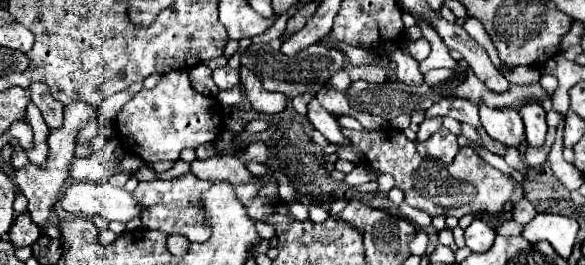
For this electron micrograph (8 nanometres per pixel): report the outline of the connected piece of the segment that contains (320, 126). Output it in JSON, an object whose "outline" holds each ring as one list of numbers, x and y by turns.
{"outline":[[315,98,307,104,307,118,311,120,311,124,333,144,341,144,345,140,341,126,337,124,337,118,333,114,329,114]]}

